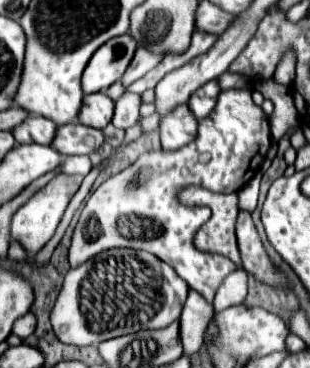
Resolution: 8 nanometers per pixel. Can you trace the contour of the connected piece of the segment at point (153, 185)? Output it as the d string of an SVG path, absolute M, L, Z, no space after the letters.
M251 89L221 91L213 113L199 121L199 133L193 143L177 151L147 151L133 165L109 177L93 191L73 231L69 265L81 265L89 257L113 247L145 249L169 263L191 289L213 301L223 279L237 267L221 255L195 249L193 235L211 217L211 209L189 209L181 205L177 201L177 189L201 185L215 193L235 193L257 173L269 147L269 117L253 103Z

